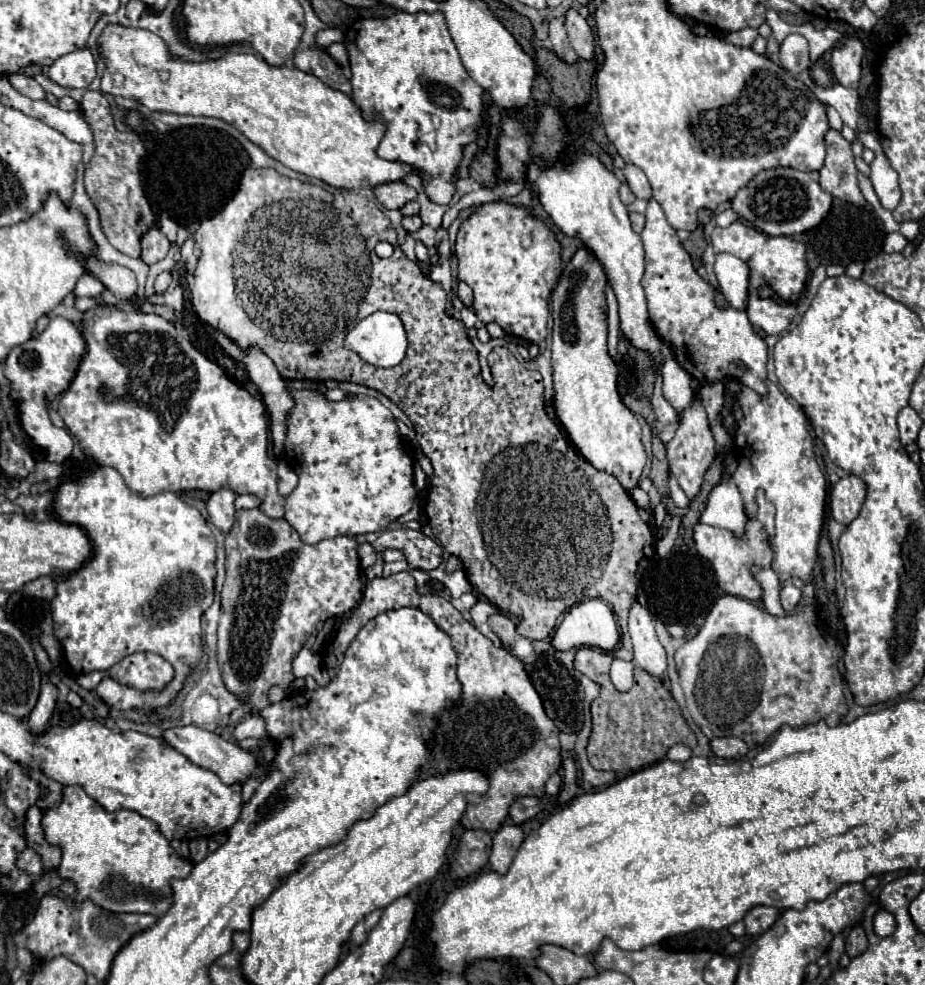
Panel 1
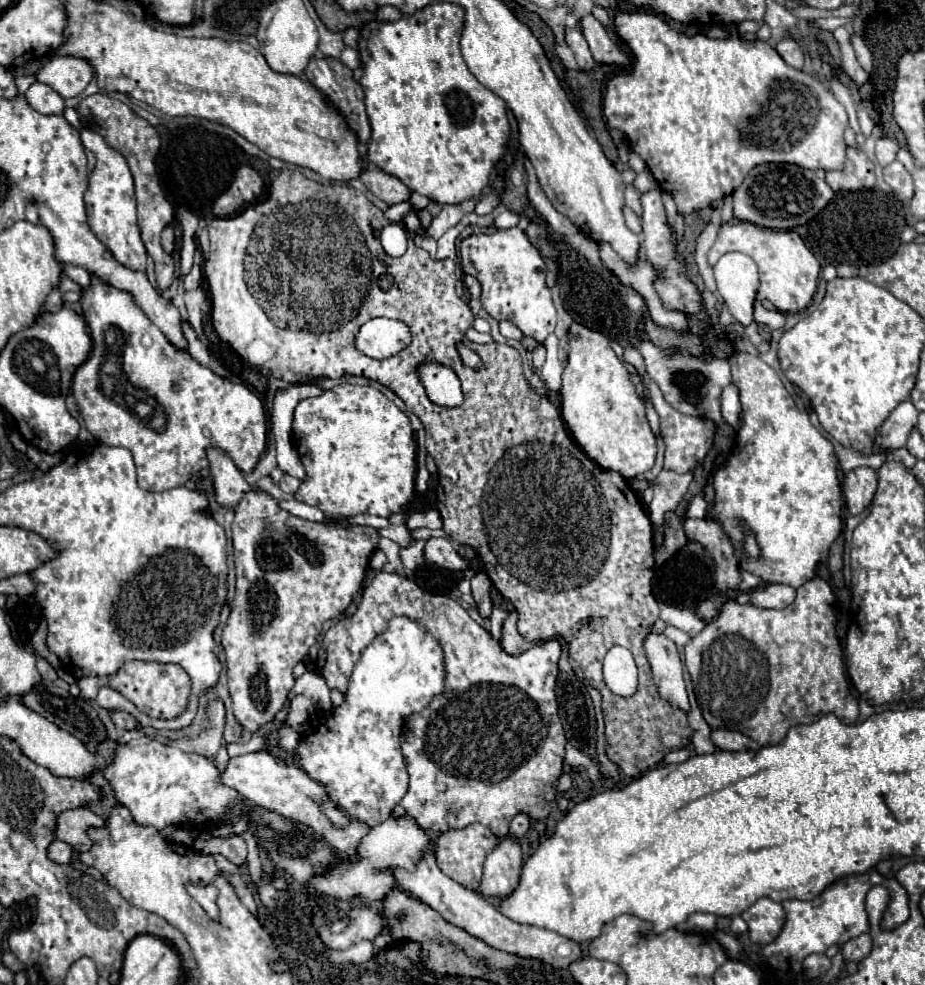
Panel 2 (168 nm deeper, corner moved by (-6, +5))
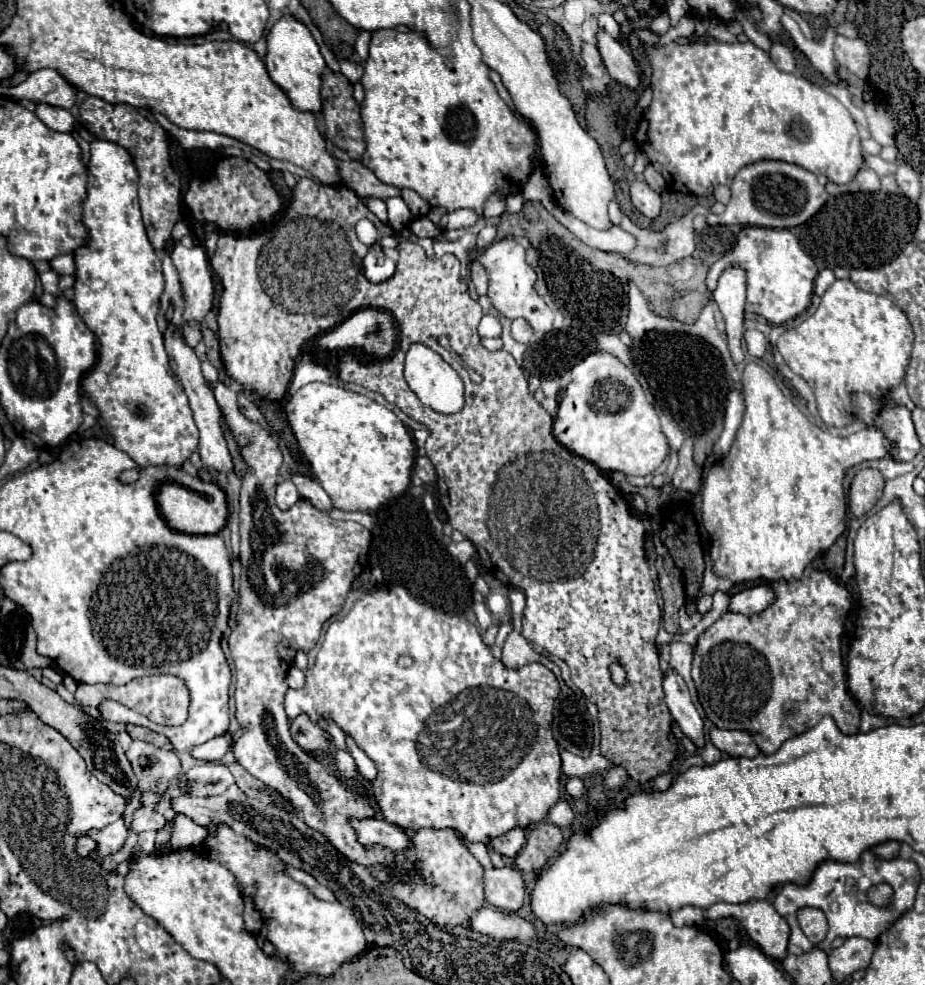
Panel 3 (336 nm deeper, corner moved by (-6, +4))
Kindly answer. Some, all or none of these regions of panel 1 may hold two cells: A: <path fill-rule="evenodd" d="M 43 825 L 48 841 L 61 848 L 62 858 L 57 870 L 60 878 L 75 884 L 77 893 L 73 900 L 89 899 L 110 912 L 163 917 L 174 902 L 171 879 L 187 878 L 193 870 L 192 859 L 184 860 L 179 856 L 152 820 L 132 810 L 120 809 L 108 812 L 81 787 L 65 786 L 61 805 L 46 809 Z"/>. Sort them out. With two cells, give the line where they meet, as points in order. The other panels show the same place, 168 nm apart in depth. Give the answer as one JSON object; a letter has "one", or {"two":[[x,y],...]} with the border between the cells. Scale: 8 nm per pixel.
{"A":"one"}

